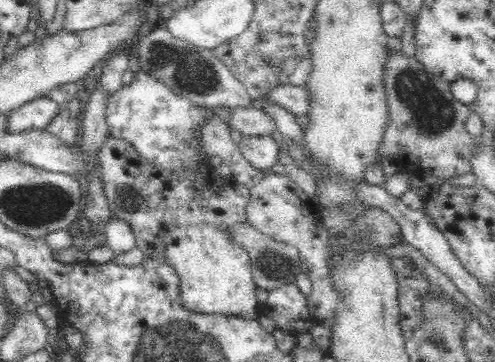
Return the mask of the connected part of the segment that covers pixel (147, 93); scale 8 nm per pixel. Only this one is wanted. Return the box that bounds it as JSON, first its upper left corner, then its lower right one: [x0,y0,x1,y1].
[105,70,230,173]

